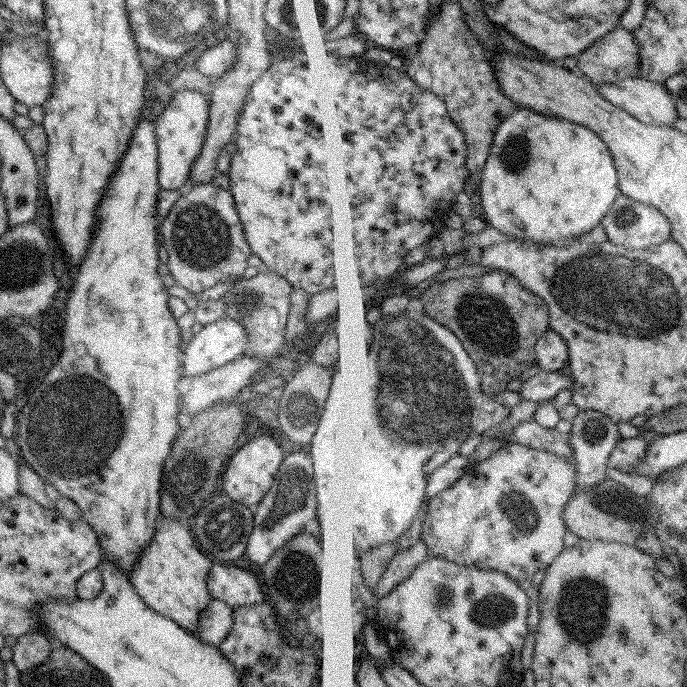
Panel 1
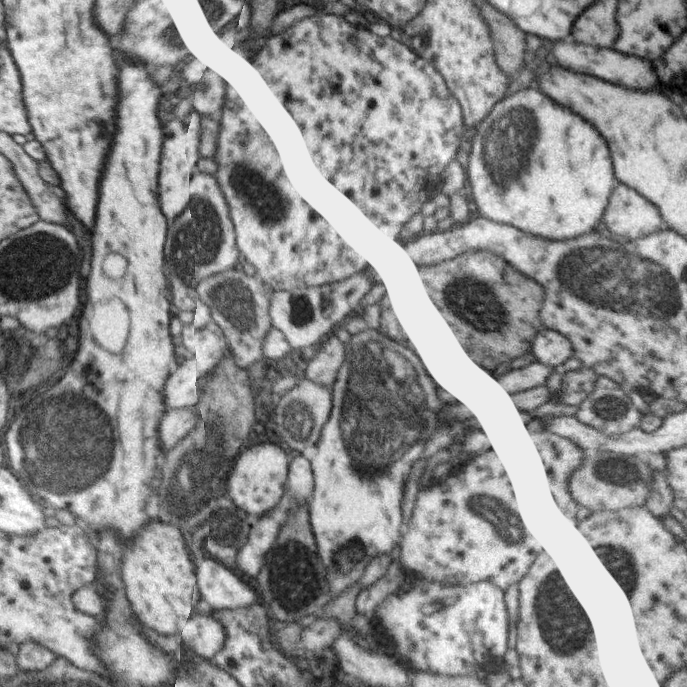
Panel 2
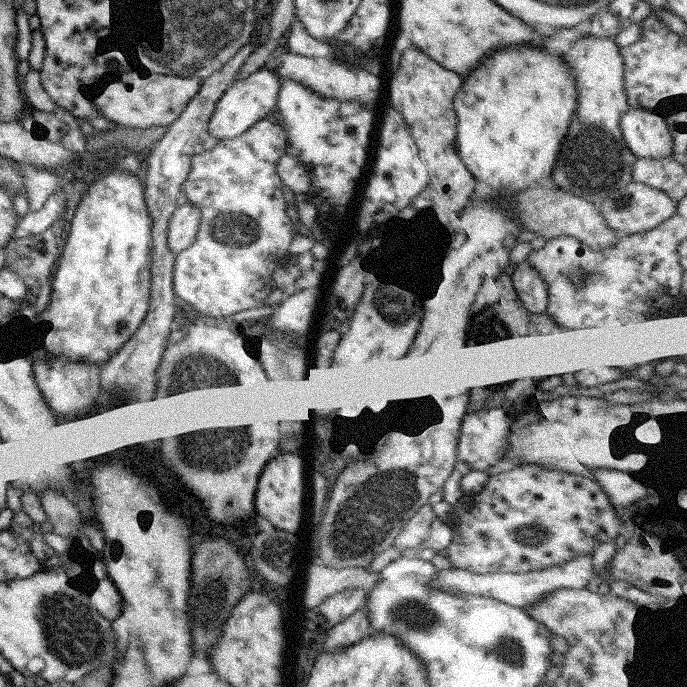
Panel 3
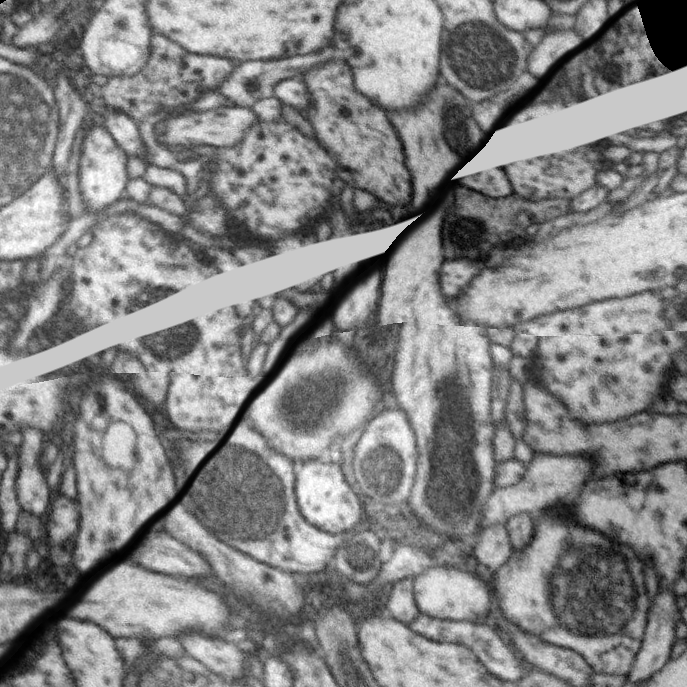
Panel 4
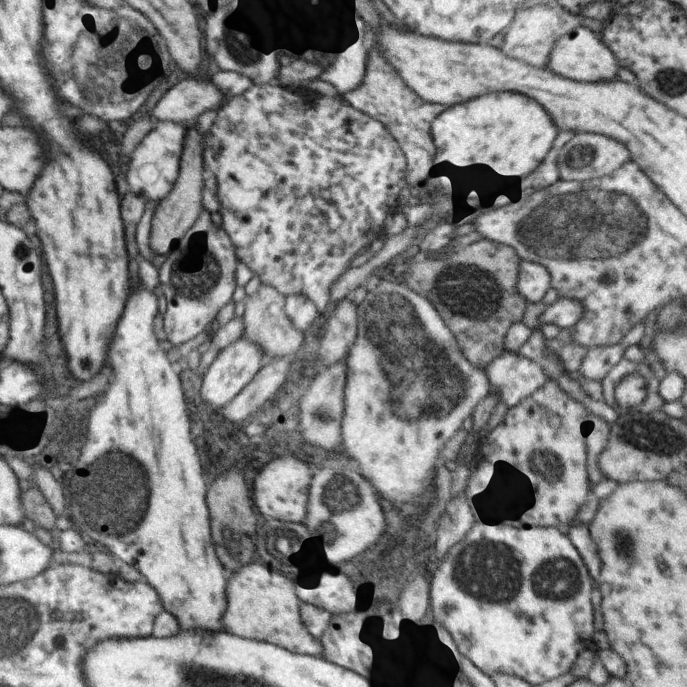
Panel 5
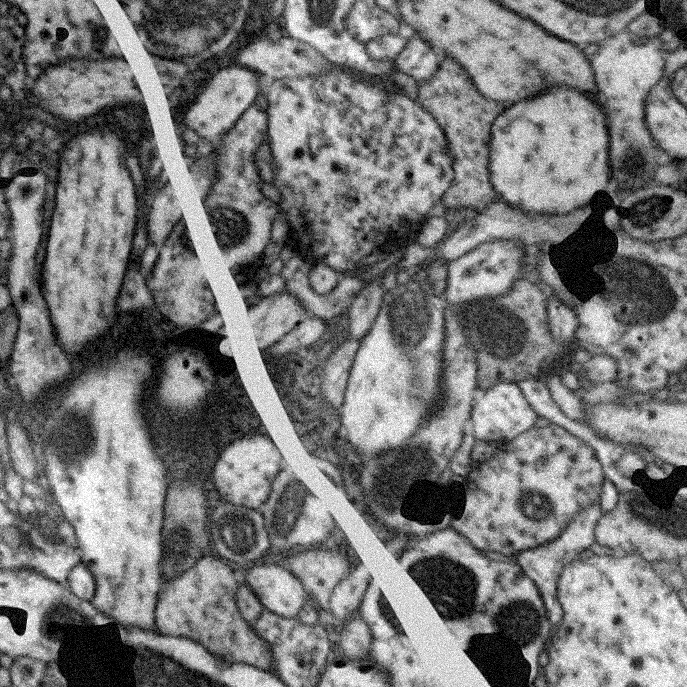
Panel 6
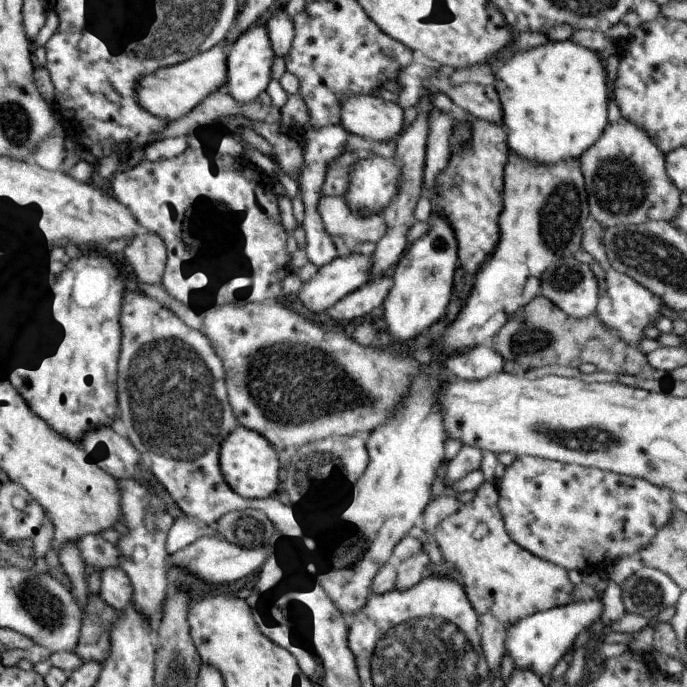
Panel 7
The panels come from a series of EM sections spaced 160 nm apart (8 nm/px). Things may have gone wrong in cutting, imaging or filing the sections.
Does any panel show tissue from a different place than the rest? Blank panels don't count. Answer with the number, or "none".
none

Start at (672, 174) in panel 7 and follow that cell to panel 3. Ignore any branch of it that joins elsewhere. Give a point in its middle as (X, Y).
(645, 132)

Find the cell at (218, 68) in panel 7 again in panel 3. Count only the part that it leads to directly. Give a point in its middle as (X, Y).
(131, 99)

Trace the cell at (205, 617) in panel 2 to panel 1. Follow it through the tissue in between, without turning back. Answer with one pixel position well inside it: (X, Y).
(215, 624)

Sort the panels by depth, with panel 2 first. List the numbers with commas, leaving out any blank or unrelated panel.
2, 1, 5, 6, 3, 4, 7

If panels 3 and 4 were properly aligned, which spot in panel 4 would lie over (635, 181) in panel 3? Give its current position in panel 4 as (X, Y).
(521, 47)

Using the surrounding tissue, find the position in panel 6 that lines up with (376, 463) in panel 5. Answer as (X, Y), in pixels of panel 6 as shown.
(356, 457)

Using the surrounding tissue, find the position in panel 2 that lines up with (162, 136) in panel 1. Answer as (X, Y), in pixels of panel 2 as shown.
(158, 154)

